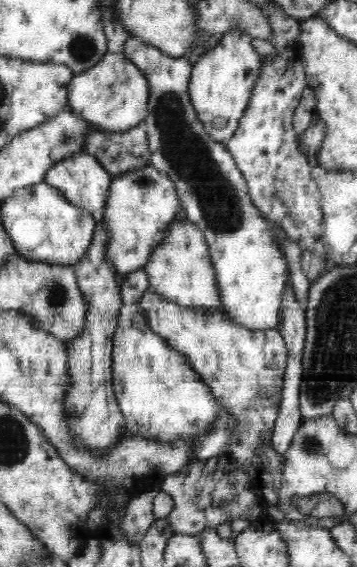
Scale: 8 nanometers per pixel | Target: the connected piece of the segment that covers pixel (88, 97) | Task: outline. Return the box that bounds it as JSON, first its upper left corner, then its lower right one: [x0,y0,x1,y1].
[67,51,150,130]

